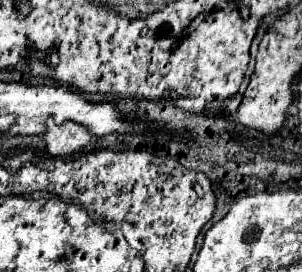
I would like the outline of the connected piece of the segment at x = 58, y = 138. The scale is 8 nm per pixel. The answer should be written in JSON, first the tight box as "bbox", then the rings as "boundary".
{"bbox":[42,120,94,156],"boundary":[[[48,120],[48,130],[42,134],[42,138],[46,140],[52,156],[68,156],[94,142],[90,132],[80,124],[64,122],[62,126],[56,126],[54,120]]]}

